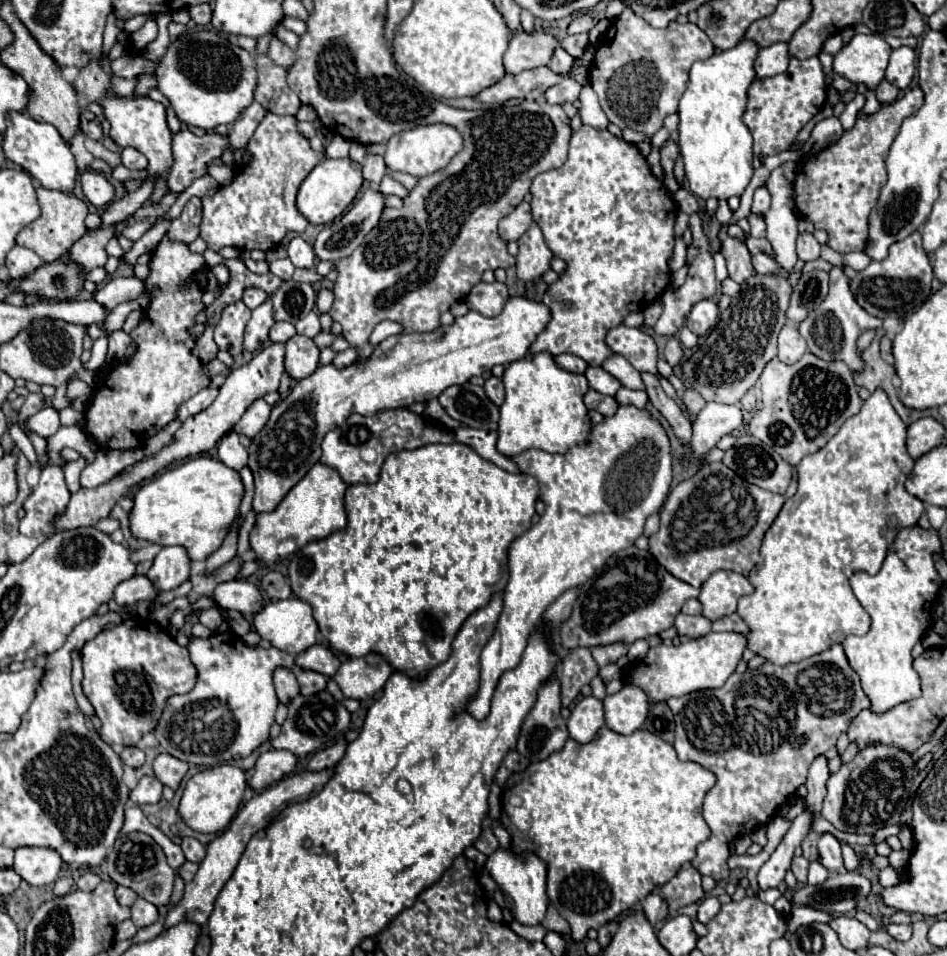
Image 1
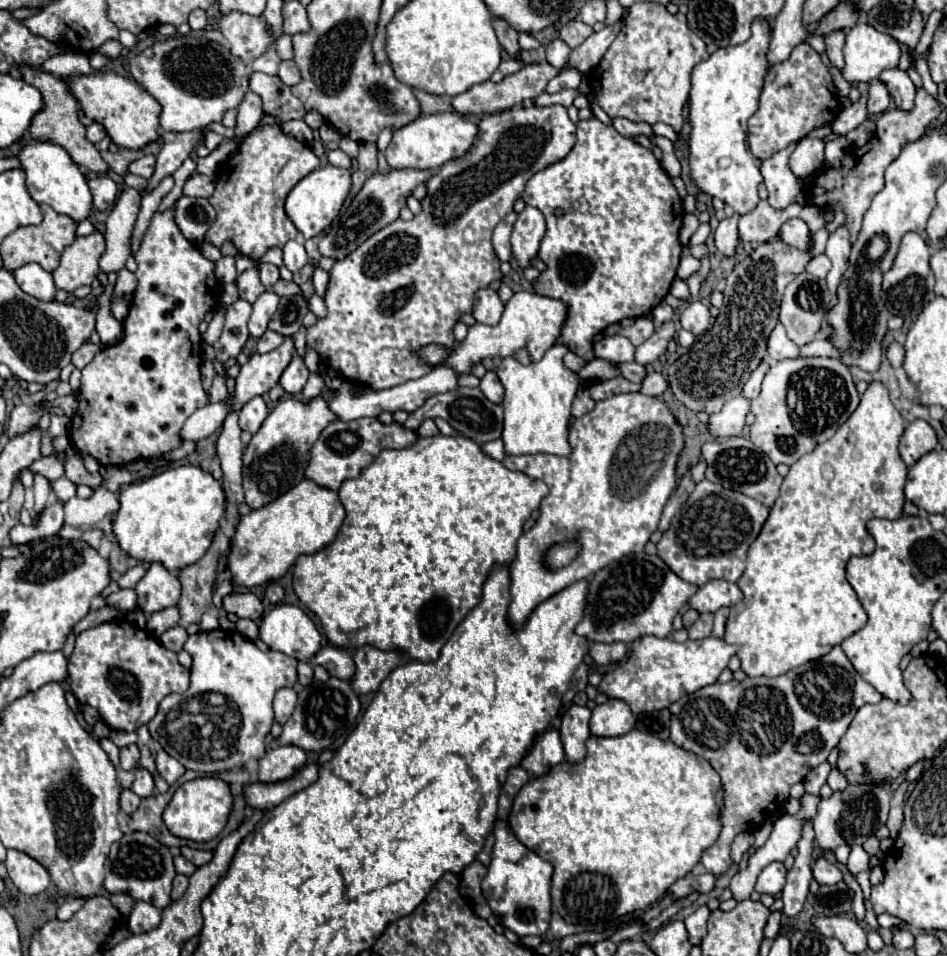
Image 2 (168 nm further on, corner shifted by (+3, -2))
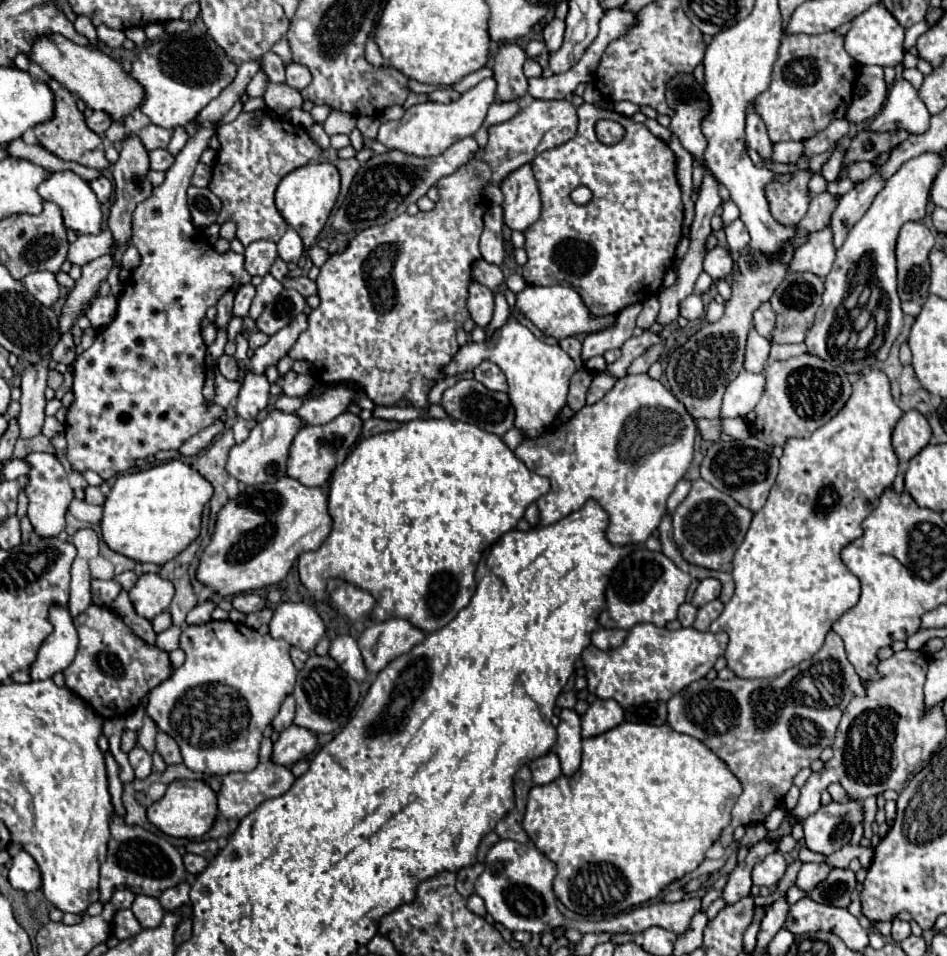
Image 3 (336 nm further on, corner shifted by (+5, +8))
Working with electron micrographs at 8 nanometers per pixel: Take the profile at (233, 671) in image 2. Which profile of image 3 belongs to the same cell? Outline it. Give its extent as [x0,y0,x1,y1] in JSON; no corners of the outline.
[148,621,296,775]

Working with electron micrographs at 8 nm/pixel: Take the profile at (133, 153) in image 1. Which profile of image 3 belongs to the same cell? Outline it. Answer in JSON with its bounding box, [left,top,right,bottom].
[150,149,174,171]

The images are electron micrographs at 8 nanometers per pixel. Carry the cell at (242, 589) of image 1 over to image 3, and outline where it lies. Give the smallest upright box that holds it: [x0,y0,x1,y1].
[232,593,266,615]

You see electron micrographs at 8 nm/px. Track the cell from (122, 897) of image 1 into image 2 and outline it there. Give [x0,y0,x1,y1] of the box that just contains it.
[112,893,134,917]

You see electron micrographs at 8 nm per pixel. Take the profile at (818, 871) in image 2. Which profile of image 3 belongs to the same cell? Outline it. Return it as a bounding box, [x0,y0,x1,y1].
[796,863,832,893]

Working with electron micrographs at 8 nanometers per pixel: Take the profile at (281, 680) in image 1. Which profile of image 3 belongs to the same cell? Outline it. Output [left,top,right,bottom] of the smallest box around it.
[272,695,294,733]

